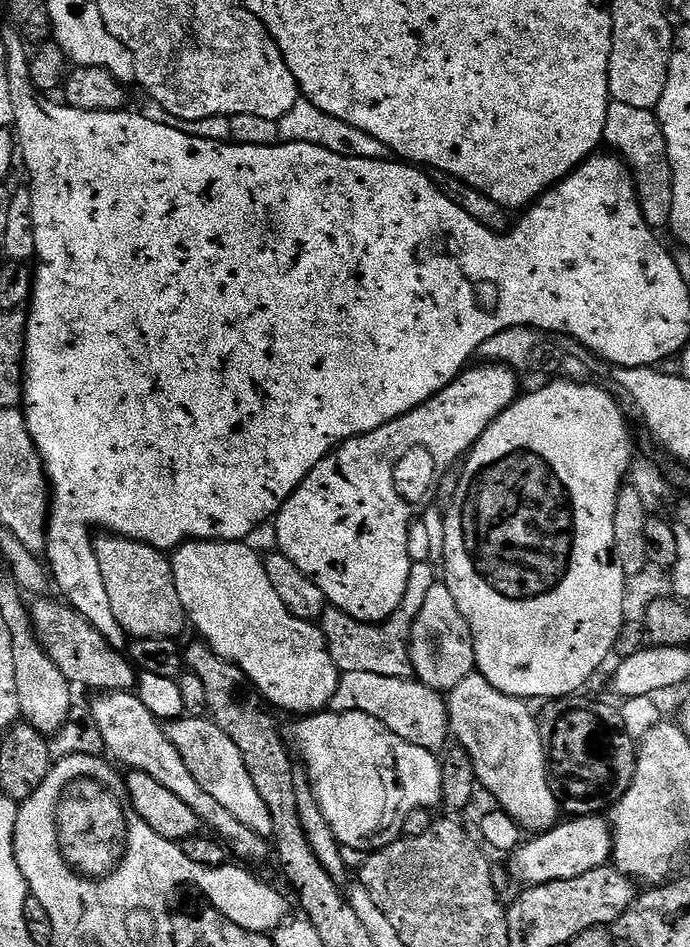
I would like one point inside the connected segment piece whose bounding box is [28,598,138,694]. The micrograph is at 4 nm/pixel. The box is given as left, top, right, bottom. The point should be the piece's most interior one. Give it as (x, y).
(79, 649)

